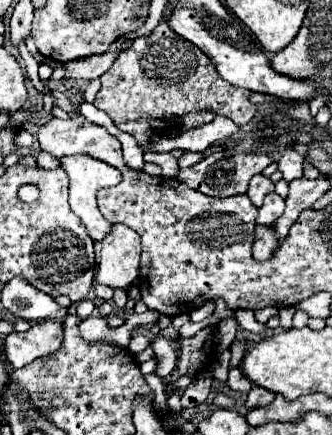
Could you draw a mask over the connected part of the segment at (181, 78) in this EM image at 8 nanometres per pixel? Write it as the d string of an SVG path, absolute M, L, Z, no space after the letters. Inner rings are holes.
M159 22L159 26L151 34L135 38L131 48L121 52L119 58L115 60L115 64L111 66L111 70L101 76L101 84L103 86L93 104L99 110L103 110L119 130L127 130L129 134L133 134L137 138L137 142L141 144L141 148L147 148L149 142L155 136L159 136L159 132L155 132L153 129L165 130L177 126L175 121L167 120L171 116L179 118L187 112L203 112L205 110L205 112L213 112L217 116L227 116L235 124L245 126L257 112L257 106L249 102L249 90L237 88L237 86L231 86L229 82L225 82L217 74L217 70L211 68L211 60L197 46L193 46L185 38L173 34L173 30L169 30L169 26L165 22ZM139 120L145 120L145 130L139 124L129 124L129 122L139 122Z

